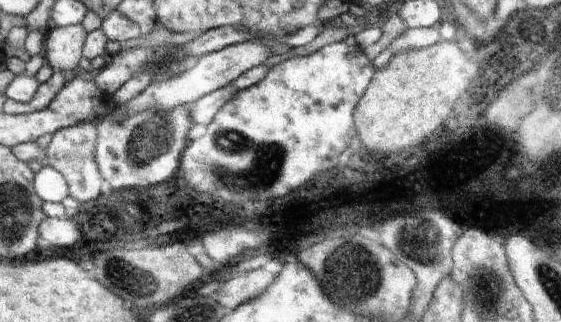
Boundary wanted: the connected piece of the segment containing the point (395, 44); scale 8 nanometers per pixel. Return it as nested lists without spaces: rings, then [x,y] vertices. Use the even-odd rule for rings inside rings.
[[[440,24],[435,27],[423,27],[416,29],[405,29],[389,46],[382,50],[379,56],[375,58],[375,68],[383,68],[387,66],[387,62],[391,60],[393,54],[397,52],[405,52],[405,50],[413,50],[413,48],[425,48],[438,43],[442,40],[439,34]]]

